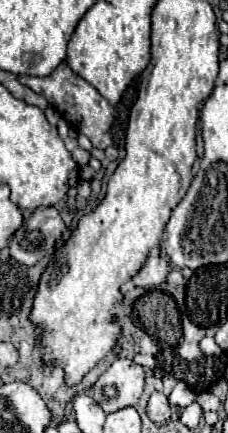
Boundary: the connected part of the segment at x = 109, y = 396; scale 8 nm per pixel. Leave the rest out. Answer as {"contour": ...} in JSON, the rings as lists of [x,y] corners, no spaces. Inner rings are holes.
{"contour":[[[115,359],[113,365],[97,379],[93,399],[105,413],[137,405],[145,385],[145,371],[131,359]]]}

